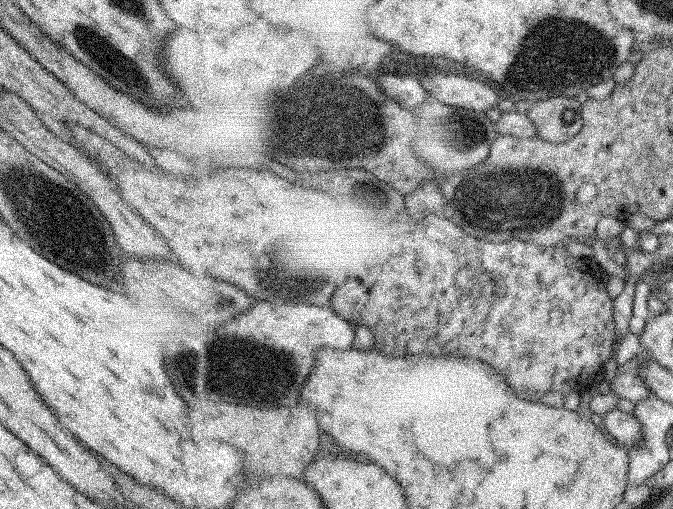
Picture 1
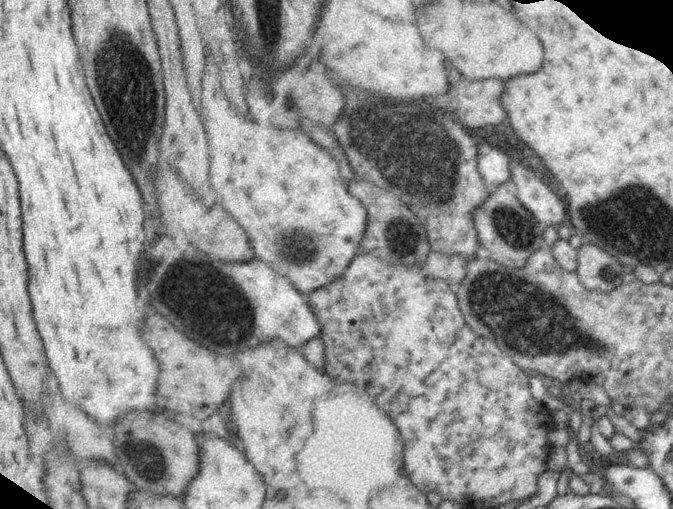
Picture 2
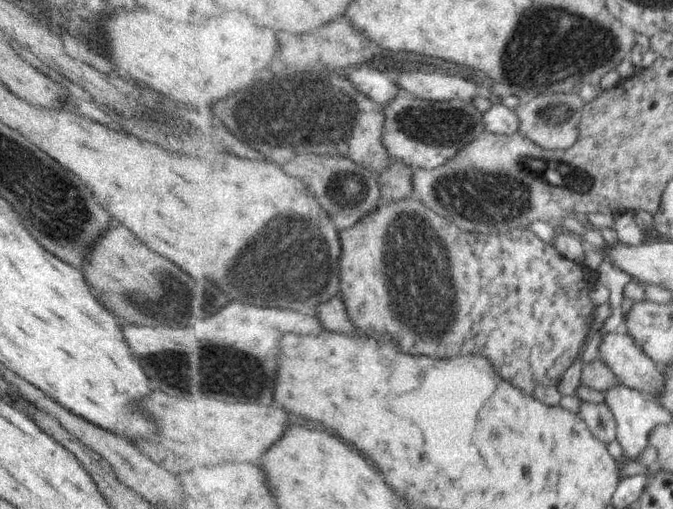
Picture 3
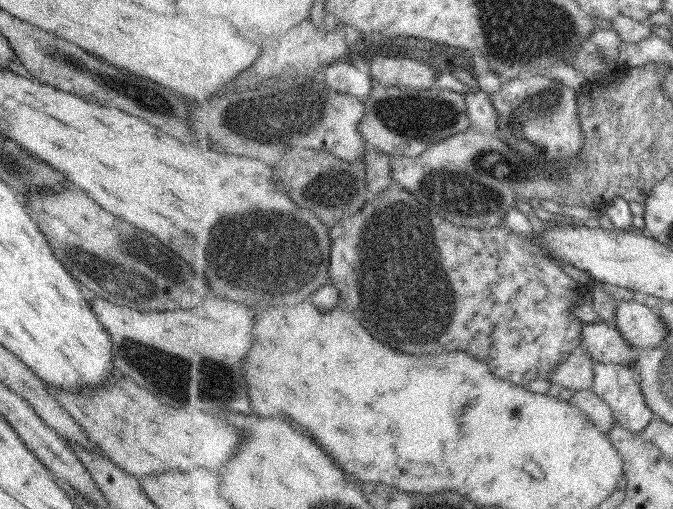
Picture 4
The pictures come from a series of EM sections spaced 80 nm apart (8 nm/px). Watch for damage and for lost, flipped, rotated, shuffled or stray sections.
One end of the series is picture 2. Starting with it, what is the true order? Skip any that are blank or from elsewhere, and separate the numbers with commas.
2, 1, 3, 4

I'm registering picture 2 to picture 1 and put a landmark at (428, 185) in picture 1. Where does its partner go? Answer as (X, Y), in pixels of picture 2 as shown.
(451, 248)

